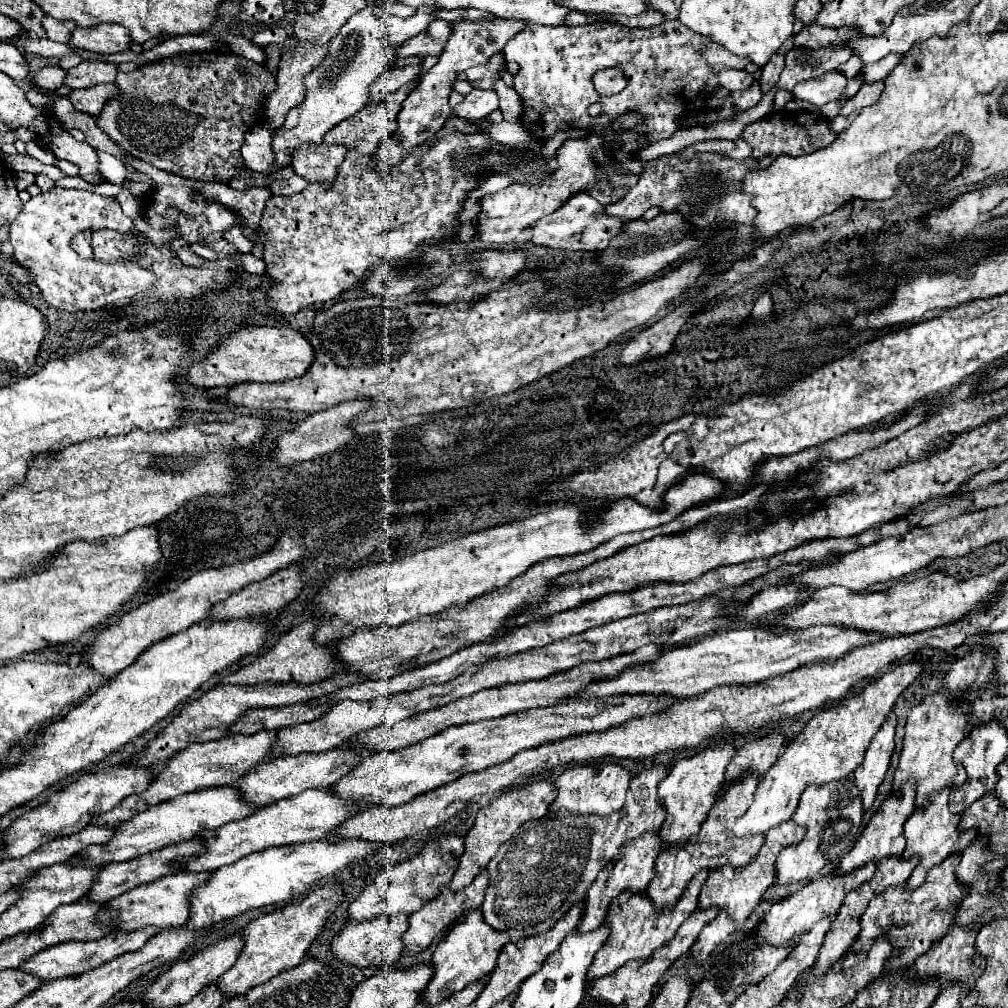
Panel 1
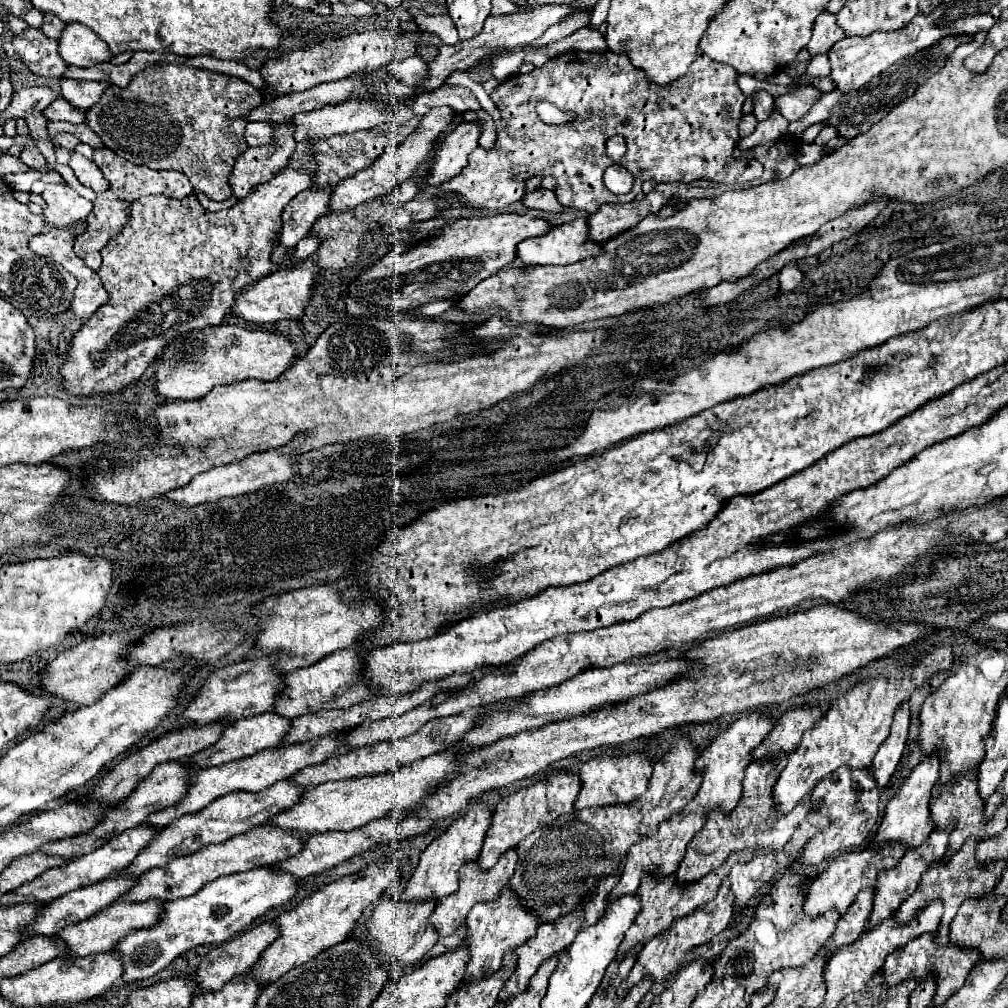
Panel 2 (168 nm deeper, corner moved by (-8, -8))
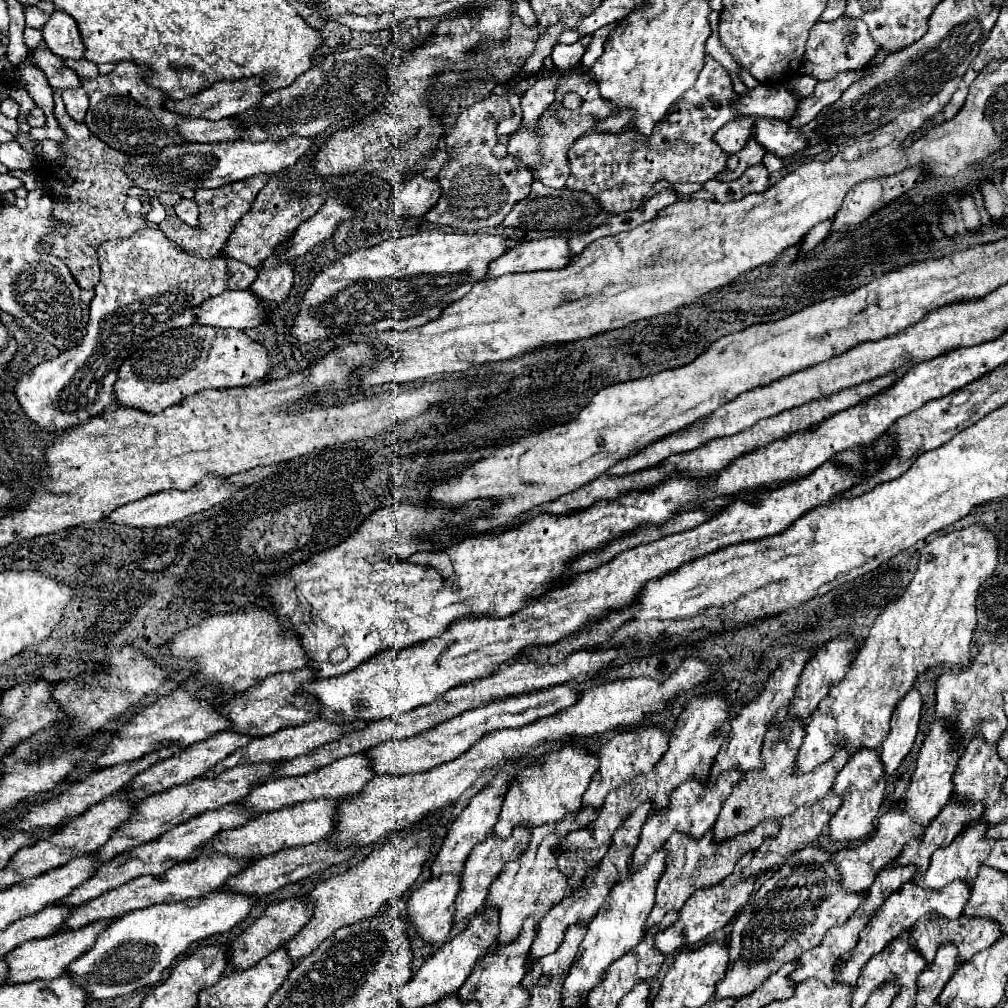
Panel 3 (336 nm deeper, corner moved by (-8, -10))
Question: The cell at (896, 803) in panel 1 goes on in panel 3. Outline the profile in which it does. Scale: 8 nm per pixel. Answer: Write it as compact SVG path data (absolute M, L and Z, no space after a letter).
M934 722L930 728L930 734L926 736L920 754L918 754L918 762L916 762L916 770L912 774L910 786L906 796L902 798L902 812L910 814L910 818L918 824L930 826L930 822L938 816L938 812L942 810L942 806L950 800L952 796L952 786L950 786L950 774L954 774L954 766L958 762L958 750L954 748L954 736L952 732L944 726L944 722Z

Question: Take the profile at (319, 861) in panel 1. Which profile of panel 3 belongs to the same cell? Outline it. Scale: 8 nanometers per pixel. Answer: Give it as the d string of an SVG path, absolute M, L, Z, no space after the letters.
M230 890L210 892L206 896L184 902L162 902L150 908L134 910L116 918L96 940L94 948L78 962L70 964L70 974L90 990L92 998L126 996L136 988L158 984L162 970L172 964L176 956L188 950L190 944L214 934L224 934L248 918L252 906L258 902L256 894L240 894Z

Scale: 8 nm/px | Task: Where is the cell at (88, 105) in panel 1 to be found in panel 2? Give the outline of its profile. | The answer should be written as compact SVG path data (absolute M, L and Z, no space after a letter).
M56 98L44 112L44 116L48 120L66 120L70 124L82 124L84 122L84 116L86 112L74 108L70 102L66 102L64 98Z

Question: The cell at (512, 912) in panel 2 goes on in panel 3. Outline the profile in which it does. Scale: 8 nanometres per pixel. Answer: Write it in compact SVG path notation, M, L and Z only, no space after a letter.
M582 808L578 812L578 816L566 818L566 822L554 822L554 824L538 826L538 830L532 830L532 838L530 838L530 846L528 846L526 854L522 854L522 858L506 864L506 870L502 870L502 874L496 878L494 886L490 886L490 892L488 892L484 906L480 910L480 912L484 912L486 908L498 910L500 934L498 934L496 946L508 946L510 942L514 942L514 938L522 930L522 922L528 916L534 916L536 922L540 922L550 912L550 908L556 906L568 894L566 876L558 872L552 852L556 850L558 840L564 834L568 834L570 830L586 826L594 818L596 818L596 810L584 810Z

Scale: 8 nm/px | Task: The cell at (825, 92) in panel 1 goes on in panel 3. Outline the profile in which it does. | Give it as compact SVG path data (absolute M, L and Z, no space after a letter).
M760 84L752 92L740 96L738 110L750 118L780 118L790 122L796 116L796 98L792 92L780 86Z

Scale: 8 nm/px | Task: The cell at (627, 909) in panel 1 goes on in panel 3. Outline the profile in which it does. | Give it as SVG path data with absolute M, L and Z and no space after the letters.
M766 822L764 828L760 824L758 828L754 828L746 834L734 836L722 844L712 842L712 832L706 832L704 838L700 838L700 840L686 838L684 834L672 834L666 840L666 844L662 846L662 852L666 854L666 868L656 884L656 904L648 916L648 926L658 924L664 918L664 914L668 914L670 910L682 910L682 906L694 894L694 890L714 886L720 880L724 880L734 870L734 864L738 862L738 858L744 850L748 850L748 852L758 850L766 838L778 834L778 828L780 828L780 822Z

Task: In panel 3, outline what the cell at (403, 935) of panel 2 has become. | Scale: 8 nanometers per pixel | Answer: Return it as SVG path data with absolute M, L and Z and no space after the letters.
M442 874L438 878L426 880L408 898L408 902L406 902L406 920L414 926L416 938L420 938L424 944L436 944L436 942L442 942L448 936L448 932L452 928L454 898L456 898L458 890L460 890L460 876L454 878L452 874Z

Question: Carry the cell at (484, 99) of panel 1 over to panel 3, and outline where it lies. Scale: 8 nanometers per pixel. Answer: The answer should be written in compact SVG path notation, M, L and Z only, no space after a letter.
M414 174L400 194L392 196L390 208L394 214L406 214L406 216L422 216L426 214L438 198L444 194L438 178L424 178L424 174Z

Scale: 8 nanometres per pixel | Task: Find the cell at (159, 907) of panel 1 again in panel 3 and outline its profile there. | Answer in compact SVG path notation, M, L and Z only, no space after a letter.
M98 920L98 922L90 922L78 930L60 930L54 936L46 936L46 938L38 938L38 940L30 940L24 942L22 946L14 948L10 954L6 954L6 962L10 962L10 978L6 978L6 982L10 984L18 984L18 982L30 982L30 980L50 980L50 978L58 978L64 974L64 970L78 960L82 954L86 954L98 934L102 934L108 924L114 920Z

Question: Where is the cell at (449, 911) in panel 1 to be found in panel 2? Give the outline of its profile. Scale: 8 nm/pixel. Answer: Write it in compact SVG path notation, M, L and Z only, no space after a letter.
M510 848L510 852L504 852L504 854L500 856L498 864L496 864L494 868L486 870L486 872L482 872L482 870L478 868L478 862L476 862L476 860L472 860L470 864L464 864L464 866L462 866L462 872L460 872L460 888L458 888L458 892L442 898L442 900L436 904L436 910L434 910L432 918L430 918L430 922L434 924L438 936L444 938L444 936L454 934L454 932L464 924L470 908L472 908L476 902L484 902L484 900L486 900L486 902L492 902L492 900L496 900L498 894L500 894L500 890L502 890L502 888L508 884L508 880L512 878L514 868L516 868L516 862L518 862L516 848Z

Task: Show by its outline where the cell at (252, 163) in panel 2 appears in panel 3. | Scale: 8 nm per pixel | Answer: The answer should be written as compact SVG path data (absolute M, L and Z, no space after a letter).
M256 174L256 176L246 178L242 182L232 182L230 186L220 186L220 188L214 188L214 190L196 190L196 204L200 208L200 224L202 224L202 228L194 230L194 228L182 224L176 216L168 216L164 222L160 222L160 230L172 242L176 242L178 246L194 250L202 258L212 258L226 246L226 240L228 240L230 232L240 222L240 218L250 212L256 194L266 186L266 182L268 182L266 174Z

